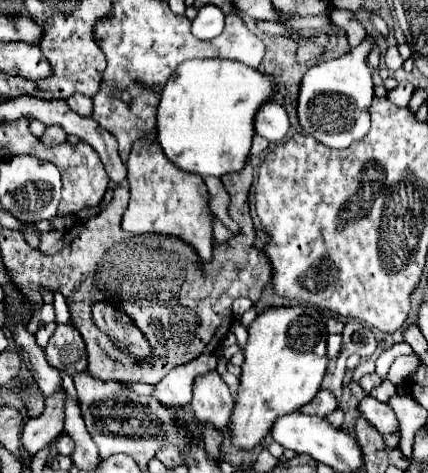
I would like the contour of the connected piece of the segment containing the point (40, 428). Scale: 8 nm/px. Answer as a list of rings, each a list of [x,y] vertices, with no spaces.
[[[57,391],[45,397],[45,411],[37,419],[29,419],[21,433],[23,449],[29,453],[37,453],[49,441],[63,433],[63,413],[65,413],[65,393]]]

